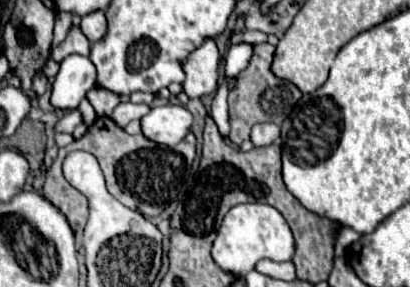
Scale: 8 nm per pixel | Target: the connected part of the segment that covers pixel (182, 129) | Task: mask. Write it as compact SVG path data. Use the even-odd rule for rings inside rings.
M159 105L141 119L141 131L147 139L173 147L187 135L191 123L193 115L183 105Z

